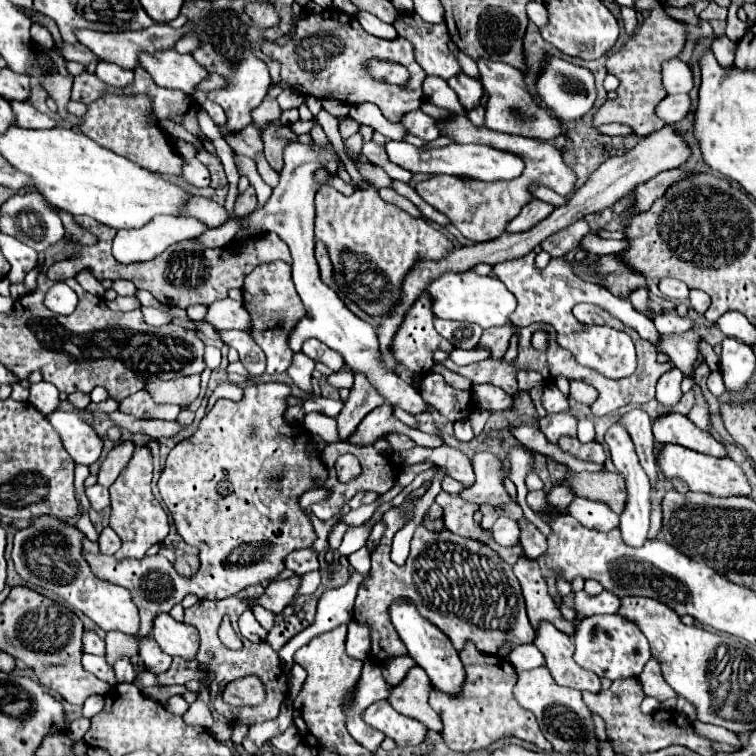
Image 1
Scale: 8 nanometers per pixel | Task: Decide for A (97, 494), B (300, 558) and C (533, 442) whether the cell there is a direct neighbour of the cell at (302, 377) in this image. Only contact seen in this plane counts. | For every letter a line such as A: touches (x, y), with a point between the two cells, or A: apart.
A: apart
B: apart
C: apart

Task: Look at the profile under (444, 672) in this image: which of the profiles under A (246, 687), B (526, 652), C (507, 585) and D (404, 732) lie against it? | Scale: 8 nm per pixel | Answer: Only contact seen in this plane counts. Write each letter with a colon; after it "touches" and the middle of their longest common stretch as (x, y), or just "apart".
A: apart
B: apart
C: touches (423, 619)
D: apart

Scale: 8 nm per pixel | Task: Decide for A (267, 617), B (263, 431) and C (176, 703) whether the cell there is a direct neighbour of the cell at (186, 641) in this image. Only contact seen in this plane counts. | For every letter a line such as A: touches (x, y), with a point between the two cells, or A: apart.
A: apart
B: touches (154, 619)
C: apart

